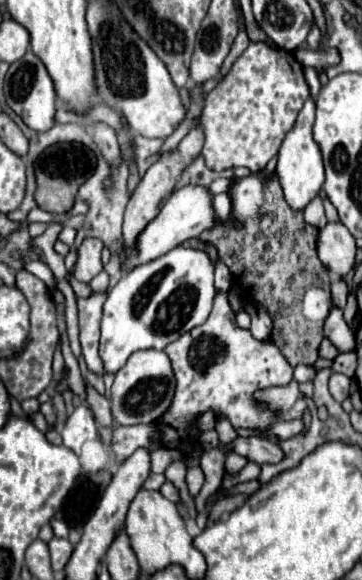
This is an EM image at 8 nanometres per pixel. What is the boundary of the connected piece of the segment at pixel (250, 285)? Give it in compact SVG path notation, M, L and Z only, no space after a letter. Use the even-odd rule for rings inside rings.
M251 174L233 184L229 192L233 200L231 218L203 232L201 240L217 248L221 262L237 274L241 288L249 290L253 302L267 308L273 320L273 342L289 356L291 366L315 364L319 342L325 338L323 324L303 316L303 296L307 288L329 288L329 274L315 252L319 230L305 222L303 212L291 210L275 176L265 182L261 174ZM257 248L263 248L263 256L255 252Z

